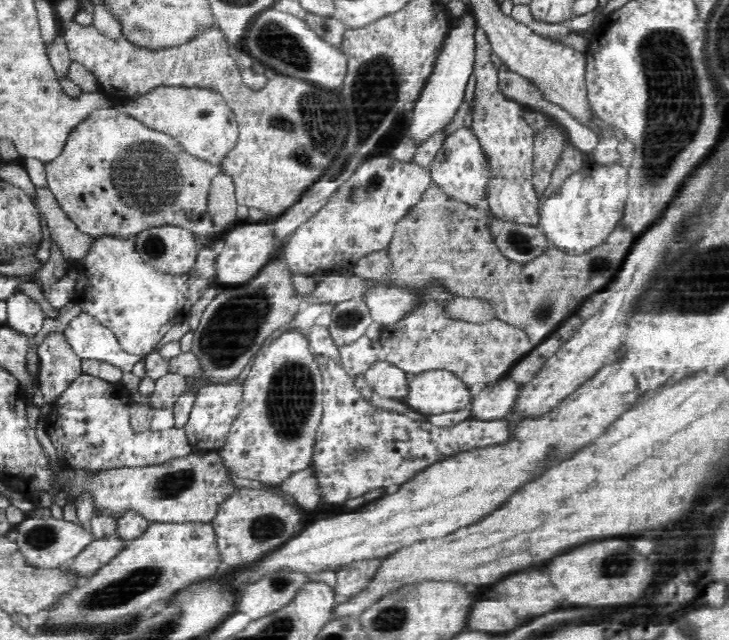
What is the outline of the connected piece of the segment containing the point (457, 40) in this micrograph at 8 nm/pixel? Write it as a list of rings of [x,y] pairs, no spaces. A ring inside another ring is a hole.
[[[466,12],[461,16],[457,27],[450,29],[446,37],[442,52],[438,56],[438,62],[434,73],[426,88],[422,90],[421,97],[414,104],[414,110],[409,117],[407,135],[421,143],[438,130],[444,130],[455,114],[460,110],[466,98],[466,88],[470,78],[475,74],[476,66],[476,32],[478,30],[478,19],[472,12]]]

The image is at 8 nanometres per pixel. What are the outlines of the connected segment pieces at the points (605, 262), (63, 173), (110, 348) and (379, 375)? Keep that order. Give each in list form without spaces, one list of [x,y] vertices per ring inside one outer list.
[[[432,182],[416,208],[402,222],[398,222],[397,238],[388,250],[397,271],[394,286],[424,287],[430,286],[434,280],[441,281],[444,287],[459,297],[486,303],[496,319],[523,330],[532,346],[536,347],[557,332],[568,317],[576,314],[591,294],[606,289],[620,268],[620,258],[624,262],[630,250],[630,244],[612,246],[606,243],[586,254],[571,255],[551,246],[532,262],[520,264],[504,256],[495,245],[487,229],[487,220],[491,216],[485,206],[472,206],[456,200],[438,183]]]
[[[117,104],[94,109],[72,129],[62,154],[46,163],[47,185],[82,232],[123,239],[164,226],[178,226],[210,237],[217,233],[207,215],[207,194],[211,180],[220,172],[221,168],[186,154],[171,136],[128,116]]]
[[[82,312],[79,316],[72,319],[68,326],[63,330],[63,338],[66,339],[66,345],[70,347],[71,353],[78,360],[98,360],[112,364],[123,372],[122,382],[126,386],[127,392],[131,394],[134,390],[138,391],[142,386],[142,378],[134,376],[134,366],[140,364],[141,357],[126,353],[126,350],[120,346],[120,342],[114,336],[110,327],[104,326],[92,314]]]
[[[378,360],[365,372],[365,379],[382,398],[404,401],[410,392],[410,380],[403,370],[387,360]]]

